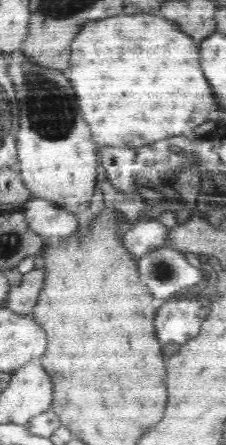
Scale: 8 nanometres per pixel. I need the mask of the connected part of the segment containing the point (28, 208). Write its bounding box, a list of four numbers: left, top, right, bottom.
[21,198,80,242]

